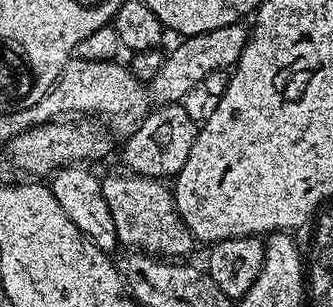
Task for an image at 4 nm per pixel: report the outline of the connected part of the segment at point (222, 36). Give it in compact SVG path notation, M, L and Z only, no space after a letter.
M243 22L225 24L225 28L213 28L209 32L188 34L164 57L161 72L149 83L149 98L155 104L179 104L190 90L198 91L211 72L230 71L245 52L248 27Z

